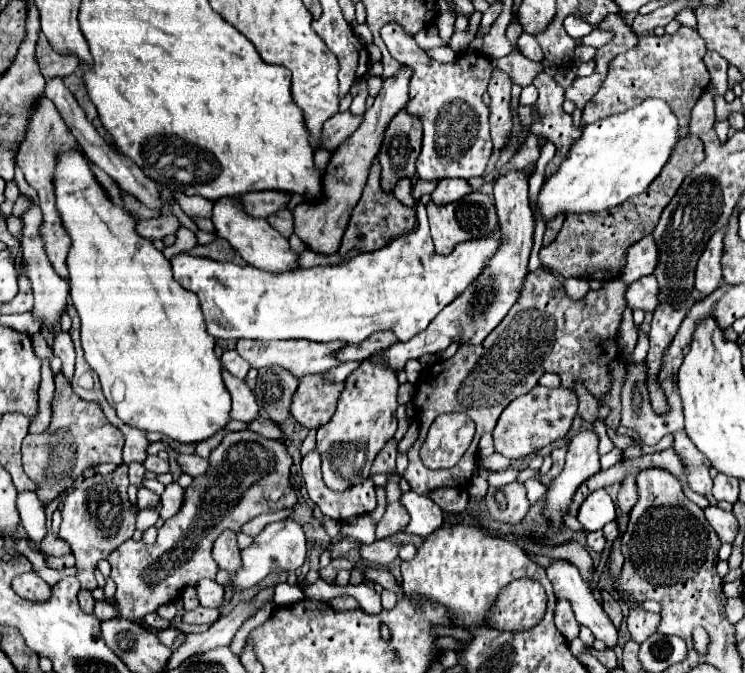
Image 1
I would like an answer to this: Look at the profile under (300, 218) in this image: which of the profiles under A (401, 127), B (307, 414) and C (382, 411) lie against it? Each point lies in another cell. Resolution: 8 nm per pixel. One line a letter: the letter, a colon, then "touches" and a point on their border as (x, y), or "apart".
A: touches (385, 131)
B: apart
C: apart

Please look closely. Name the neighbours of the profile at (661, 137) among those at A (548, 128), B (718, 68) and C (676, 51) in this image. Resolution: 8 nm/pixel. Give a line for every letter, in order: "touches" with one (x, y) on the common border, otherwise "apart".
A: touches (566, 154)
B: apart
C: touches (637, 105)

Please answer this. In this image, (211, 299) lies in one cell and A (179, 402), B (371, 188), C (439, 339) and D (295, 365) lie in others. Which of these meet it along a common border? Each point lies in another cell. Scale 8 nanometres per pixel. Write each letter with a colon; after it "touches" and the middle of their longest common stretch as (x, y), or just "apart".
A: touches (197, 299)
B: touches (387, 242)
C: touches (467, 286)
D: touches (293, 338)

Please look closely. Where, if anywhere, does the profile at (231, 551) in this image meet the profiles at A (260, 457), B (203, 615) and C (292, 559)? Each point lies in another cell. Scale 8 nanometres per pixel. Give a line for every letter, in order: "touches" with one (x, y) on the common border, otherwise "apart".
A: touches (213, 544)
B: apart
C: touches (241, 563)

